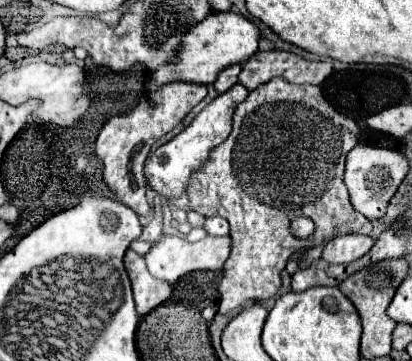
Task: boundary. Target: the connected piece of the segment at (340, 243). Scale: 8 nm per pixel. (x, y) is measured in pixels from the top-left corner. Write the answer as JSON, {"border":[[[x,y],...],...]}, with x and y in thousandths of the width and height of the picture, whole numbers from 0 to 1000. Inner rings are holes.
{"border":[[[823,651],[784,690],[784,717],[799,729],[852,729],[900,695],[910,668],[891,651]]]}

